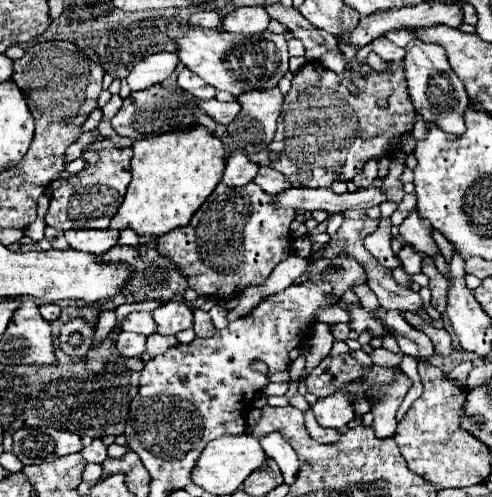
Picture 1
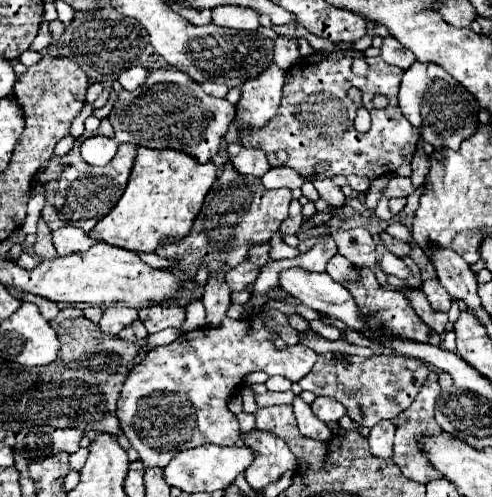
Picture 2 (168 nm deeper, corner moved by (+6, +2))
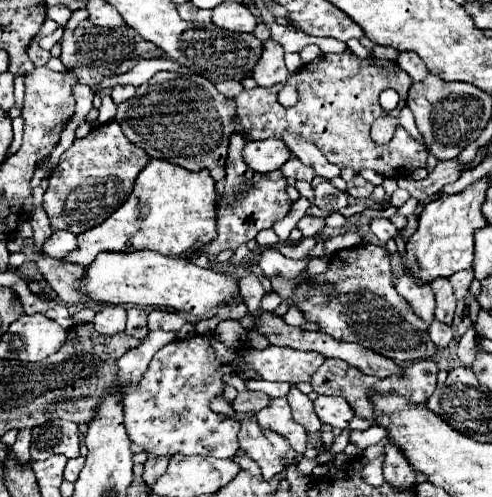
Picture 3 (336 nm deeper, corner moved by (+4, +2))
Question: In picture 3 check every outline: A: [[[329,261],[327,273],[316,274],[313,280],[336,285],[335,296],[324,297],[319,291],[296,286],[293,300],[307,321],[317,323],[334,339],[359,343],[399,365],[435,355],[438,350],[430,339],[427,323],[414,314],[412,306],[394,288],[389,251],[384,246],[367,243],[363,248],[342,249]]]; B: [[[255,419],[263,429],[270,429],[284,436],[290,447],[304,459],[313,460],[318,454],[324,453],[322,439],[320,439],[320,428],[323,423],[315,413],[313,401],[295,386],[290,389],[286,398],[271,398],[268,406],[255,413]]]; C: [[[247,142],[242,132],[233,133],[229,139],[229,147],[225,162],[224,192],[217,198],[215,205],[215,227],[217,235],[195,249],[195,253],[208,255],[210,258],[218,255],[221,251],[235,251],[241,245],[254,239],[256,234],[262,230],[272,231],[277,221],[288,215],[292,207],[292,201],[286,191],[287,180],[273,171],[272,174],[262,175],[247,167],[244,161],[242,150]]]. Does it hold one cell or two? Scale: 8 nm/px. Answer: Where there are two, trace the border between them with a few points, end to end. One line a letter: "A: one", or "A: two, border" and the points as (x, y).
A: one
B: two, border (286, 398), (292, 417), (305, 431), (306, 444), (302, 454)
C: one

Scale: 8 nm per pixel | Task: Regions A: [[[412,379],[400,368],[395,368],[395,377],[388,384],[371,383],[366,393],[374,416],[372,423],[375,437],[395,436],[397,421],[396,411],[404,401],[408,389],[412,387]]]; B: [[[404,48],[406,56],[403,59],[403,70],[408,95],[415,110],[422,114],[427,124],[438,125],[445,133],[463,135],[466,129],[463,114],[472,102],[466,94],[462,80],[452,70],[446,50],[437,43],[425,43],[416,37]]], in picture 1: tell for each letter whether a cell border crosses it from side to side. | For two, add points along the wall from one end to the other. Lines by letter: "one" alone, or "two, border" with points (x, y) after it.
A: one
B: one

